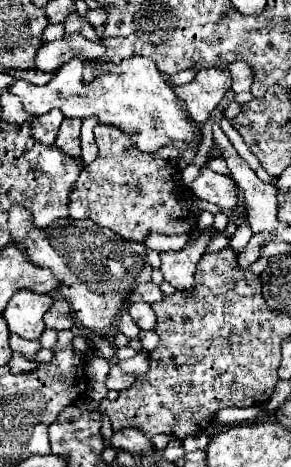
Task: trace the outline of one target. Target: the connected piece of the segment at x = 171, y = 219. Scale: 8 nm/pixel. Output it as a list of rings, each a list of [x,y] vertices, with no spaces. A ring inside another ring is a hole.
[[[105,124],[95,126],[95,140],[99,146],[99,156],[81,172],[79,180],[73,186],[69,196],[71,218],[91,218],[95,224],[113,230],[117,236],[125,240],[145,242],[149,234],[197,234],[197,218],[203,212],[197,200],[183,190],[181,170],[173,160],[159,158],[155,152],[139,152],[127,134],[119,132],[119,128],[107,128]]]

